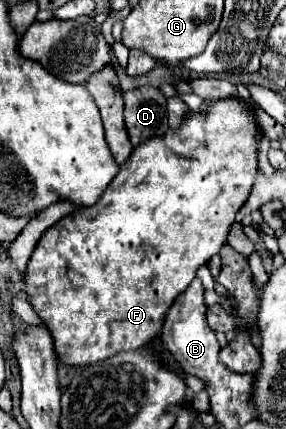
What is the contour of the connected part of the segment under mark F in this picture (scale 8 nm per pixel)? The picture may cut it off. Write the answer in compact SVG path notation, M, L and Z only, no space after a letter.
M243 100L205 102L201 114L195 114L195 112L187 114L187 120L181 126L181 130L169 132L163 140L149 140L145 144L139 144L133 150L133 154L129 156L129 160L125 162L125 166L121 166L119 174L111 180L109 188L101 194L97 204L71 212L69 216L65 216L55 226L51 226L39 238L39 242L33 250L33 258L29 258L27 272L25 272L25 278L23 278L25 280L25 294L27 294L29 304L37 312L37 316L45 322L47 330L51 332L53 346L55 346L55 356L57 356L59 362L63 362L65 366L95 364L99 360L107 360L109 356L113 356L117 352L143 348L143 346L151 344L153 340L159 338L165 314L171 308L173 300L191 284L191 280L197 274L197 268L221 250L221 246L227 238L227 232L229 232L231 224L235 222L235 214L241 210L241 206L245 204L245 200L249 196L249 190L251 190L255 174L257 174L257 154L255 154L255 150L257 150L257 138L259 136L261 136L261 132L257 128L255 118L251 116L251 102L243 102Z

